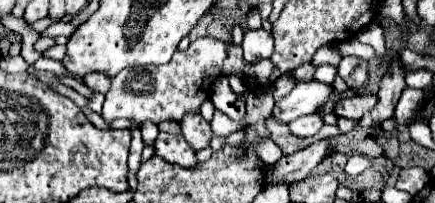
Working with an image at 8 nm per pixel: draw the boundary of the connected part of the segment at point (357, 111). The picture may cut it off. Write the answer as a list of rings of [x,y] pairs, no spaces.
[[[356,95],[356,97],[346,97],[340,99],[340,103],[336,105],[336,115],[340,117],[348,117],[354,121],[360,121],[364,113],[372,111],[374,105],[378,103],[376,95]]]

